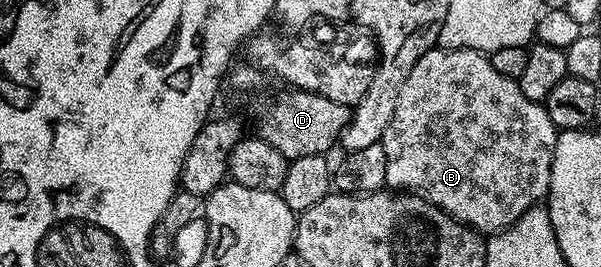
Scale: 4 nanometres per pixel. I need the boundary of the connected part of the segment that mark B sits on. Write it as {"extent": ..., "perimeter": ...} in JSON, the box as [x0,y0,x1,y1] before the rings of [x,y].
{"extent":[382,47,557,235],"perimeter":[[[437,47],[426,51],[426,55],[422,55],[422,59],[418,59],[418,63],[414,63],[410,75],[406,75],[406,79],[398,91],[398,99],[394,103],[394,115],[386,127],[382,142],[386,151],[386,186],[392,191],[411,191],[427,197],[433,205],[446,211],[463,225],[477,229],[479,233],[485,235],[499,233],[501,229],[511,227],[527,209],[539,206],[547,198],[550,187],[550,167],[554,159],[554,143],[557,134],[557,127],[550,119],[543,104],[534,99],[526,99],[526,95],[522,95],[520,90],[519,81],[506,79],[506,75],[494,71],[491,56],[482,54],[477,49]]]}

